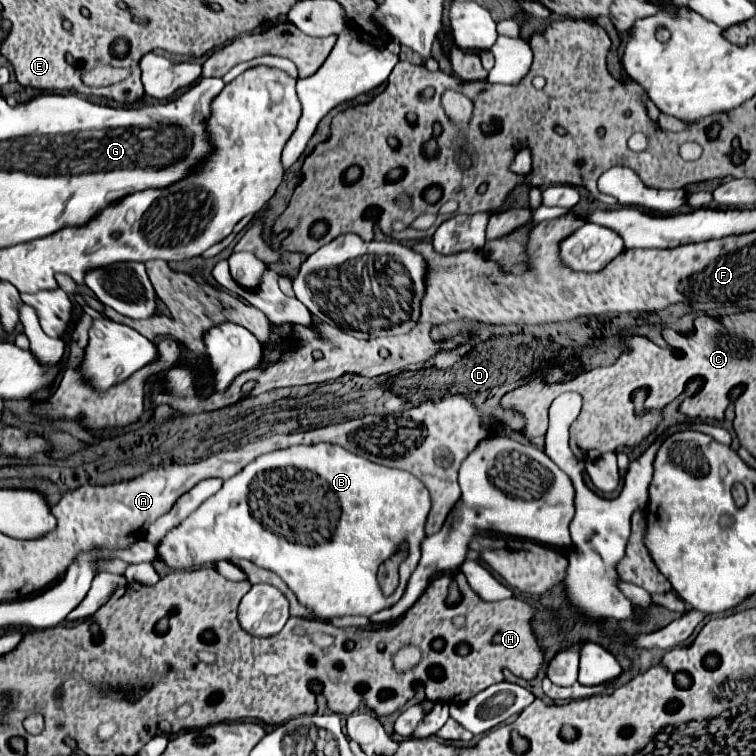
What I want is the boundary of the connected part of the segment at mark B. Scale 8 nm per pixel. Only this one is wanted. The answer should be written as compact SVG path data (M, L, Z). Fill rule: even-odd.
M330 443L296 445L262 455L238 475L226 479L216 495L206 499L182 525L174 527L160 541L158 553L160 559L174 569L196 569L230 557L248 559L280 575L296 593L298 601L310 607L318 619L326 621L342 615L368 617L392 607L402 597L408 577L420 563L420 545L426 537L424 525L430 509L432 501L426 485L408 471L372 463ZM318 515L330 523L318 523ZM402 543L408 543L408 557L400 563L400 585L392 595L384 595L378 583L378 567L390 559Z

